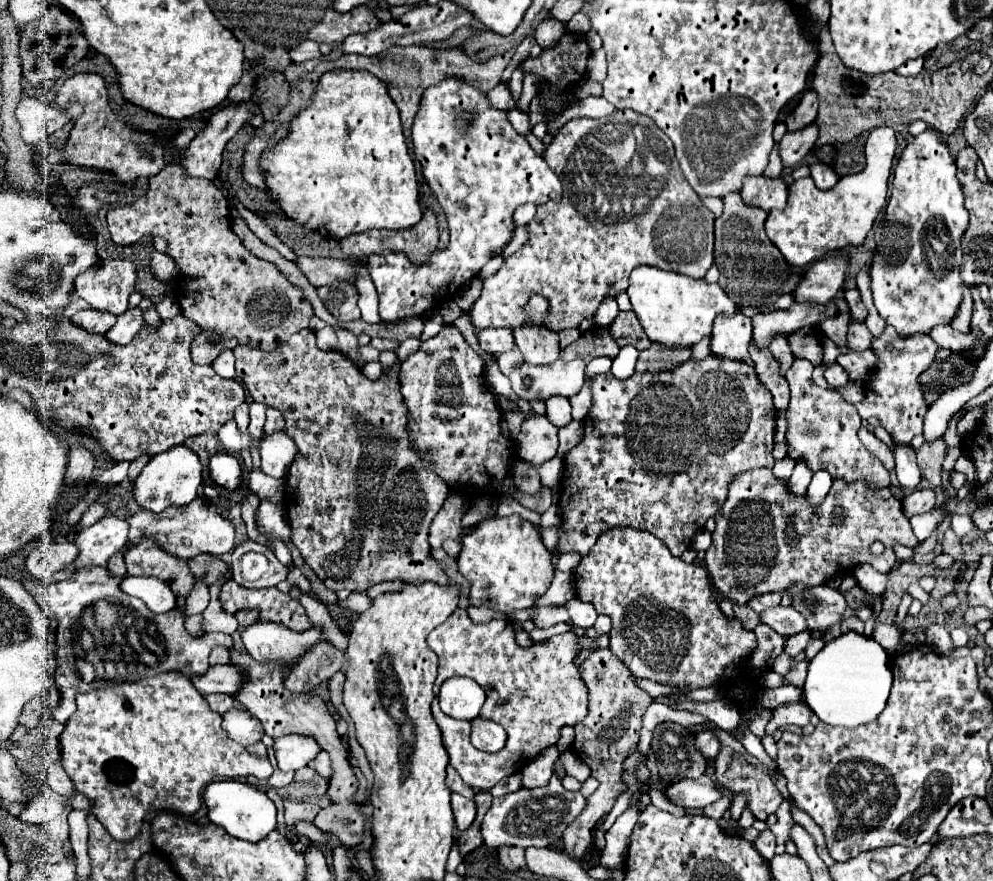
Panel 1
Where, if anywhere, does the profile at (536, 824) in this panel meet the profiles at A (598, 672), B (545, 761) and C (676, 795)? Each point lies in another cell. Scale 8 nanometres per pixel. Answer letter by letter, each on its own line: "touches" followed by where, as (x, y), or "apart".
A: touches (574, 819)
B: touches (535, 787)
C: apart

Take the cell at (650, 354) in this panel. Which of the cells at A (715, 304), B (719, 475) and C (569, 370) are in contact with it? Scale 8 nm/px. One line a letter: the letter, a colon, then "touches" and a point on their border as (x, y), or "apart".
A: touches (669, 346)
B: touches (664, 369)
C: apart

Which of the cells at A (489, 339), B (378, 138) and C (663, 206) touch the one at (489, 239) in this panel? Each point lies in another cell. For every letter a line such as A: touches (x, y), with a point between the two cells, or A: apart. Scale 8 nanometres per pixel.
A: apart
B: touches (417, 167)
C: touches (557, 177)

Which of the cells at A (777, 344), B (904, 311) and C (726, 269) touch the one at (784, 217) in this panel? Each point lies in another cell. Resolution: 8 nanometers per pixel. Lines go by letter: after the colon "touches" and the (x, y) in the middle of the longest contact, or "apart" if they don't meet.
A: apart
B: touches (889, 189)
C: touches (765, 231)

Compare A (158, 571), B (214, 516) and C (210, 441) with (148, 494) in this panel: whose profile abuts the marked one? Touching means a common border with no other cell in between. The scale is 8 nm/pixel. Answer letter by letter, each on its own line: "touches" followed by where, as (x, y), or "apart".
A: apart
B: touches (167, 507)
C: touches (194, 452)

